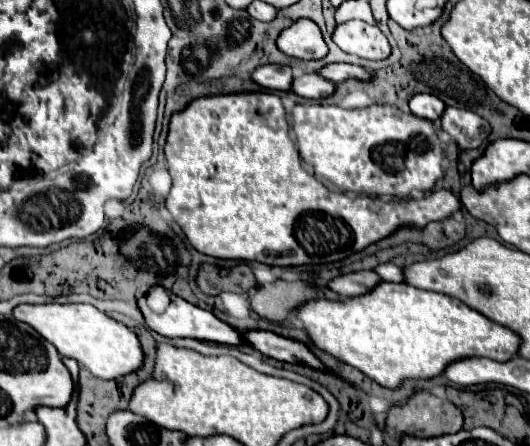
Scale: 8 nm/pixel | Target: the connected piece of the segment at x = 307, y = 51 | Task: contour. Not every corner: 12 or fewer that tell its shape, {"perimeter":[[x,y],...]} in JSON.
{"perimeter":[[298,19],[276,41],[296,59],[322,59],[328,45],[314,21]]}

